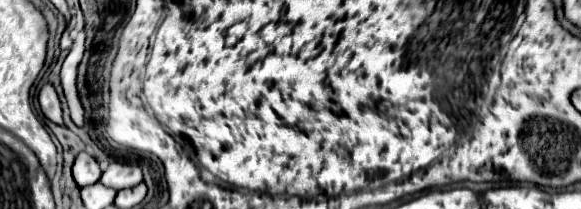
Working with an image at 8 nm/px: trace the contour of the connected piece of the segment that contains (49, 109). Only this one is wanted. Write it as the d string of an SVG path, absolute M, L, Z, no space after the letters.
M47 82L43 86L43 90L39 92L39 104L41 104L41 110L43 114L55 122L55 124L63 124L63 110L61 110L61 102L59 102L59 96L55 92L55 88Z

